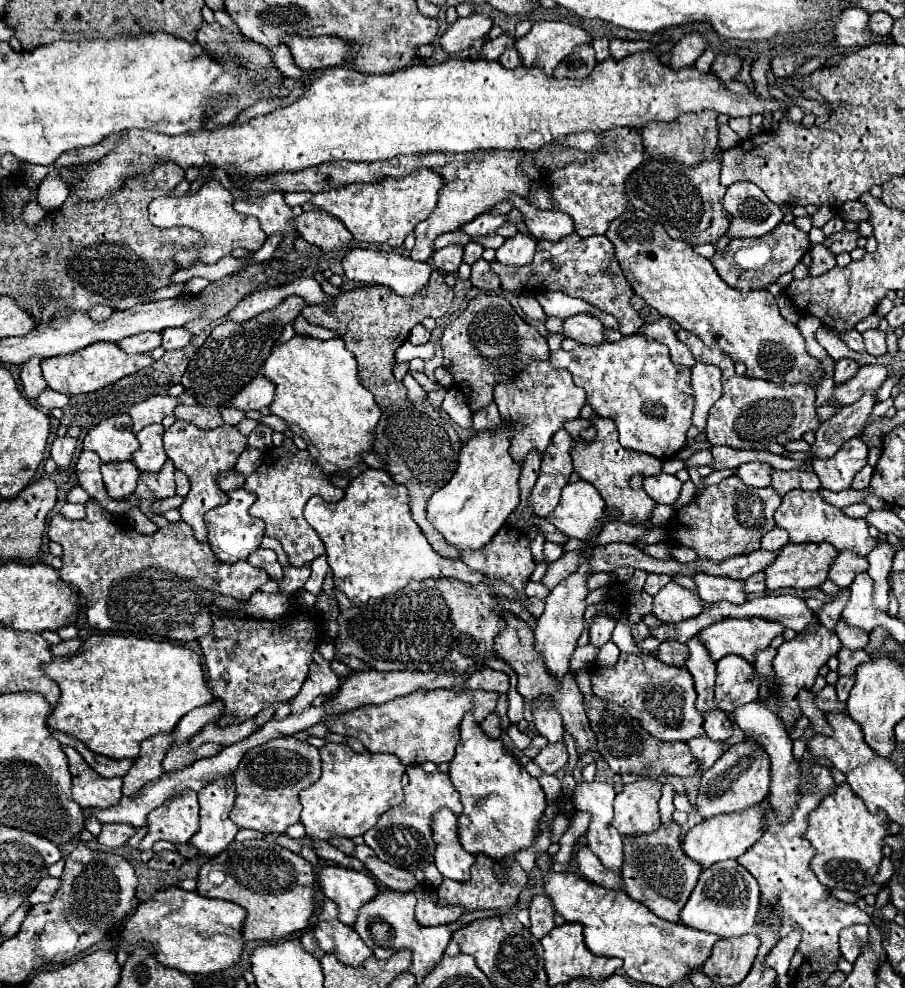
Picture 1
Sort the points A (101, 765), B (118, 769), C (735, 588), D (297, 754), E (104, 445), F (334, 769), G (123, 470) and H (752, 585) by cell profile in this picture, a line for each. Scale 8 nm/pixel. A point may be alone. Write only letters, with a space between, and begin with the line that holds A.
A B
C
D
E
F
G
H

